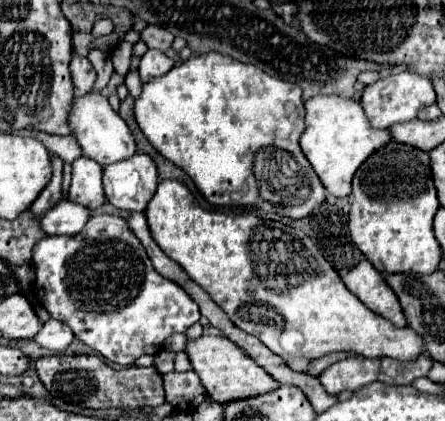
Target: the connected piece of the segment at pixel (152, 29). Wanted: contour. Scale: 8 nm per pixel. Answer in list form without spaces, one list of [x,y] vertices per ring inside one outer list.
[[[155,24],[147,26],[147,28],[141,32],[141,38],[147,42],[149,48],[157,48],[157,50],[161,50],[161,52],[169,50],[171,44],[173,44],[173,40],[175,40],[175,36],[173,36],[169,30],[165,30],[165,28],[161,28],[161,26],[155,26]]]

